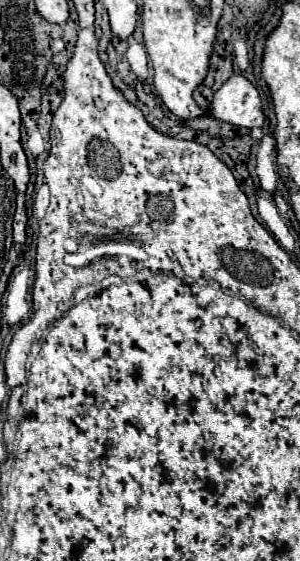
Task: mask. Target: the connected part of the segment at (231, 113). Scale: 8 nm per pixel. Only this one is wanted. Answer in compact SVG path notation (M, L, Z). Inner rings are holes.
M232 75L214 95L210 115L236 127L262 127L264 113L258 89L242 75Z

